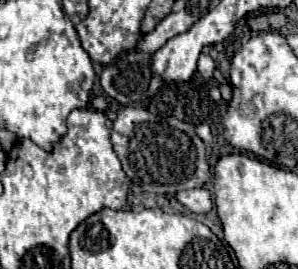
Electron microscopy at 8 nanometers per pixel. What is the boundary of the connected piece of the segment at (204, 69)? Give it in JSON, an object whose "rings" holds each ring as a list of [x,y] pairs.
{"rings":[[[202,55],[202,59],[198,61],[198,71],[200,71],[200,75],[202,75],[202,79],[208,83],[212,83],[214,81],[214,71],[216,71],[216,67],[218,67],[218,63],[212,59],[212,57],[208,57],[208,55]]]}

